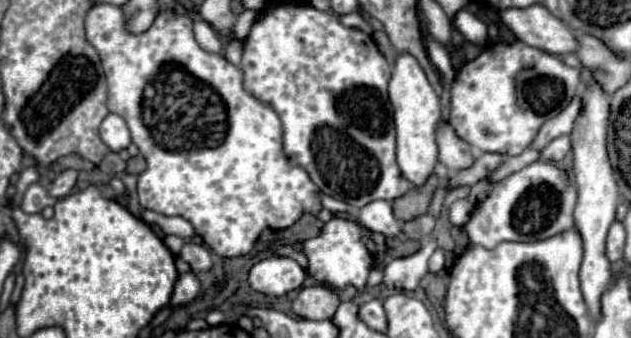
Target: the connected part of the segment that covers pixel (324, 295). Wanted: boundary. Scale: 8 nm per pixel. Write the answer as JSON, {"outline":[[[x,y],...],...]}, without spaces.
{"outline":[[[324,284],[302,288],[296,300],[292,302],[294,314],[306,320],[328,320],[334,316],[338,306],[340,306],[338,292]]]}

